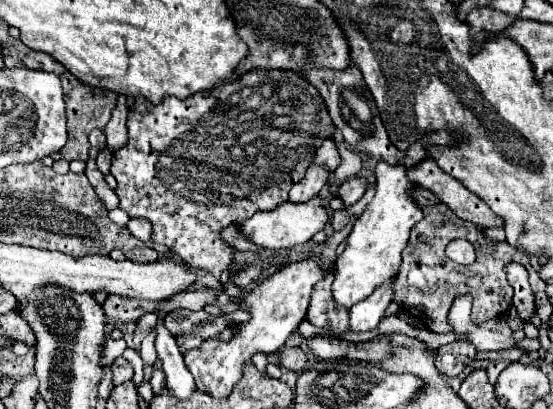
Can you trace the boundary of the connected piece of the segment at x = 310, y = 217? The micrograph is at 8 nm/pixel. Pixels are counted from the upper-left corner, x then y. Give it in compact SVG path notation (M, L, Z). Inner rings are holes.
M316 194L308 202L282 202L278 208L270 212L256 212L250 220L246 220L246 224L242 224L240 232L254 244L276 250L276 248L288 248L308 242L316 232L324 230L328 222L330 222L328 202L320 194Z

